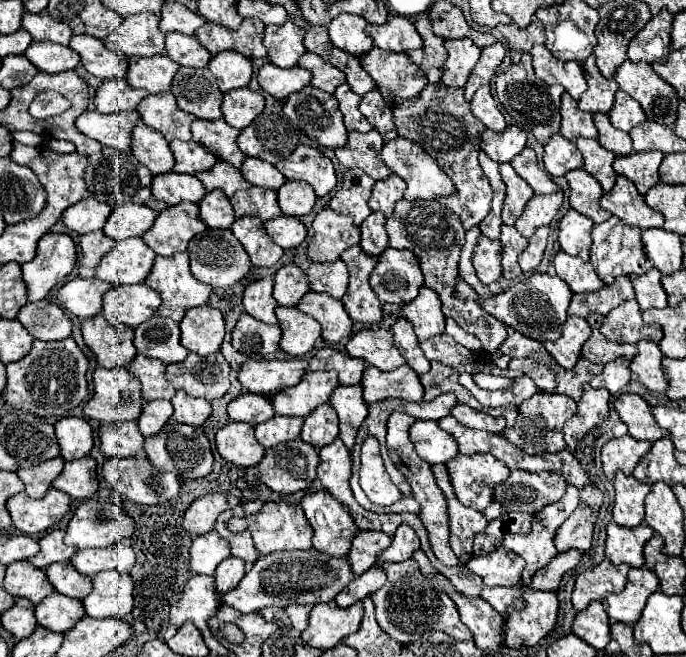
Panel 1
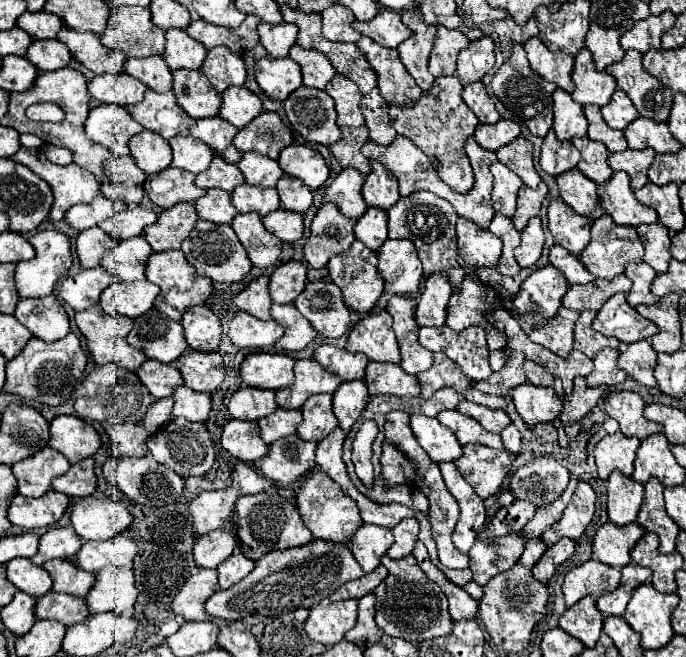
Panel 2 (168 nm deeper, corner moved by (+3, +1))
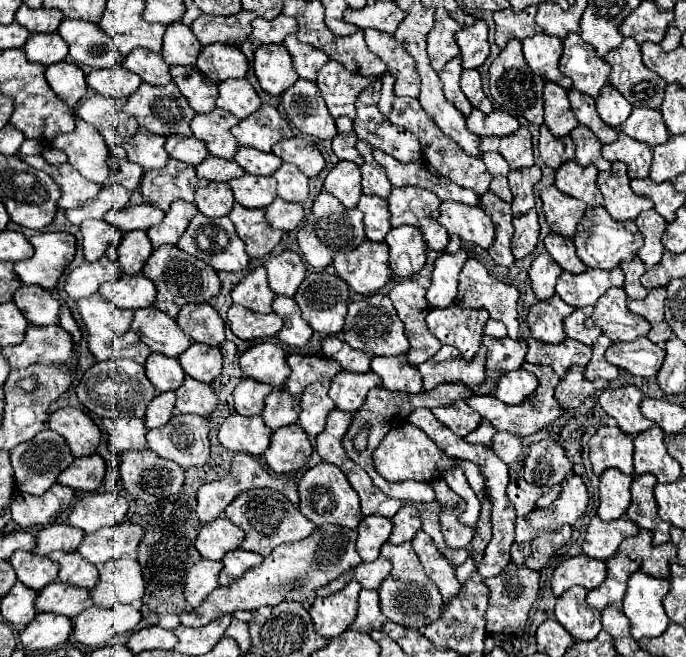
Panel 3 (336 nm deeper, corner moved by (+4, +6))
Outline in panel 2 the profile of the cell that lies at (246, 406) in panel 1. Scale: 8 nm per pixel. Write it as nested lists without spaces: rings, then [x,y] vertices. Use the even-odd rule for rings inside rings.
[[[242,386],[230,398],[228,410],[230,410],[230,416],[236,420],[254,420],[256,422],[276,410],[274,390]]]

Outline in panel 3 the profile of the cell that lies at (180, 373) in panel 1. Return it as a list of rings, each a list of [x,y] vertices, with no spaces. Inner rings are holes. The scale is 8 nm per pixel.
[[[191,343],[185,353],[179,355],[179,363],[185,373],[201,383],[213,383],[223,367],[223,355],[217,347],[203,343]]]

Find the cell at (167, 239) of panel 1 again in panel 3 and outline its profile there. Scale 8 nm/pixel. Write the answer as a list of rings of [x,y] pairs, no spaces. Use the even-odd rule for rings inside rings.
[[[173,201],[171,209],[167,211],[165,219],[161,225],[155,225],[151,229],[147,229],[147,235],[153,243],[153,249],[159,249],[161,245],[169,243],[175,245],[177,239],[181,237],[181,233],[185,231],[185,227],[189,225],[189,219],[197,213],[195,203],[187,203],[187,201]]]

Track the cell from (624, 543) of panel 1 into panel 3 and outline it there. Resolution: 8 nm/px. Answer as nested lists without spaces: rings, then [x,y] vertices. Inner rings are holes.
[[[593,517],[583,541],[583,553],[587,557],[607,561],[617,553],[617,547],[621,545],[623,539],[631,535],[639,535],[639,531],[641,529],[637,527],[637,523],[633,523],[627,517],[609,523],[599,517]]]

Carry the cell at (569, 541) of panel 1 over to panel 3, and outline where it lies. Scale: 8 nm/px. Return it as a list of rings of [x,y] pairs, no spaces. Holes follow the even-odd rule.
[[[573,475],[563,481],[563,491],[557,501],[553,501],[543,511],[533,509],[525,517],[517,519],[515,543],[531,541],[543,533],[553,533],[563,525],[575,525],[589,505],[589,493],[581,477]]]

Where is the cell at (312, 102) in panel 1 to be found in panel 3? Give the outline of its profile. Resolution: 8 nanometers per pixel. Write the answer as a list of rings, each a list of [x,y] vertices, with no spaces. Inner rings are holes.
[[[299,79],[281,95],[281,103],[289,121],[307,135],[317,139],[333,139],[337,135],[335,119],[329,115],[325,99],[313,81]]]

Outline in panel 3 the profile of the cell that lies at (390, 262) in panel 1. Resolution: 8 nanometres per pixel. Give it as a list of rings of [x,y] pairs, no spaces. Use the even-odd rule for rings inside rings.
[[[403,225],[391,229],[385,237],[385,243],[389,245],[389,269],[393,277],[415,277],[423,269],[427,247],[415,227]]]

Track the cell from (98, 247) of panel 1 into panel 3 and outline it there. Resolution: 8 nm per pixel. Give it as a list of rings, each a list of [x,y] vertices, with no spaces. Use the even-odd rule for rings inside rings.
[[[87,219],[81,223],[83,235],[83,257],[85,261],[97,261],[105,255],[107,247],[119,243],[123,233],[117,227],[105,223],[105,219]]]

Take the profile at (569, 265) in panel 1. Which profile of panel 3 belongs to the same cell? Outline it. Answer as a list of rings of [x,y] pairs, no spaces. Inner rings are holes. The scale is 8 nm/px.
[[[551,233],[551,235],[545,237],[543,243],[545,243],[547,253],[549,253],[565,271],[577,275],[577,273],[583,273],[583,271],[587,269],[587,267],[581,263],[581,259],[577,257],[575,247],[573,247],[573,241],[569,241],[569,239],[561,237],[561,235]]]

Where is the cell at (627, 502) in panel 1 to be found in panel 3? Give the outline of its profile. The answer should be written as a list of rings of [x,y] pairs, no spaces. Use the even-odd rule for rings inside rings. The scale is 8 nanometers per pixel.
[[[607,469],[599,483],[599,511],[603,521],[615,521],[625,515],[631,503],[631,483],[633,477],[617,469]]]

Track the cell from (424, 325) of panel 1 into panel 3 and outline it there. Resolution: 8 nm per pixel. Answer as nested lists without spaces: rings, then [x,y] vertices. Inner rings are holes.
[[[461,249],[459,253],[443,253],[435,259],[431,273],[431,287],[427,301],[431,307],[449,307],[457,295],[457,275],[469,255]]]

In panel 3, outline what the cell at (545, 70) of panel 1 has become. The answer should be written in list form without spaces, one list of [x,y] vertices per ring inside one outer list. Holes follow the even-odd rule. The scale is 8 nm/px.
[[[537,33],[529,39],[523,39],[523,55],[529,67],[545,81],[553,81],[559,83],[563,89],[571,89],[571,79],[559,71],[559,59],[563,55],[561,39]]]

